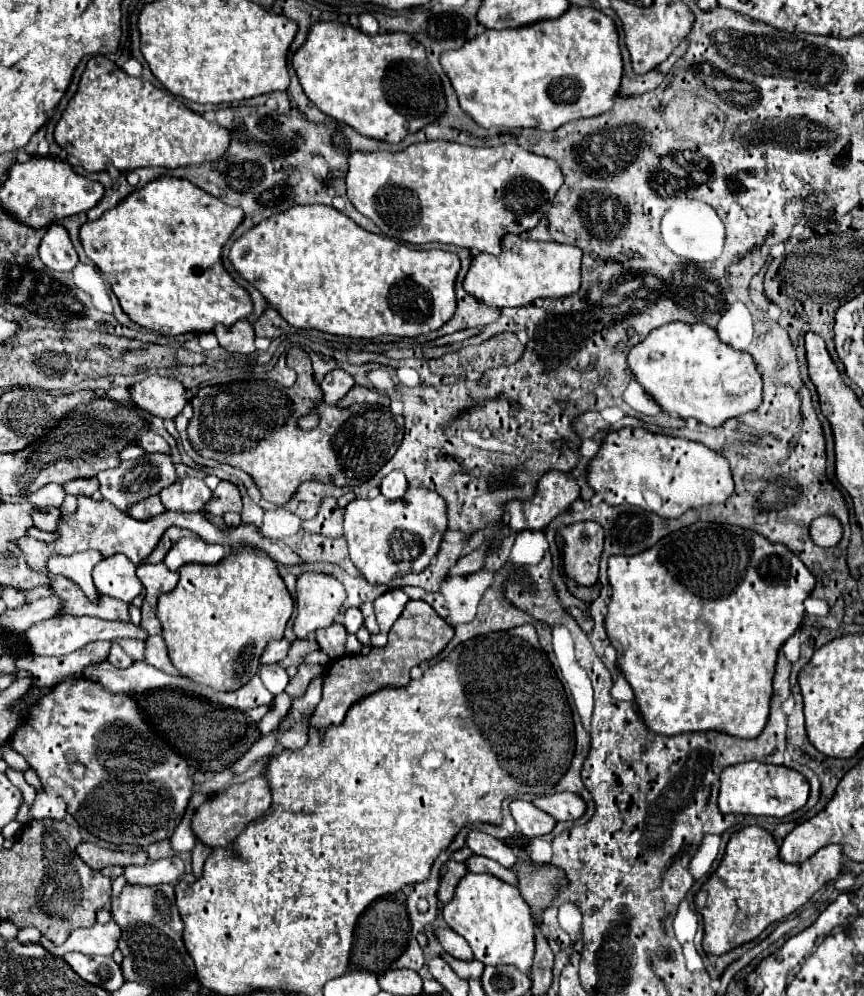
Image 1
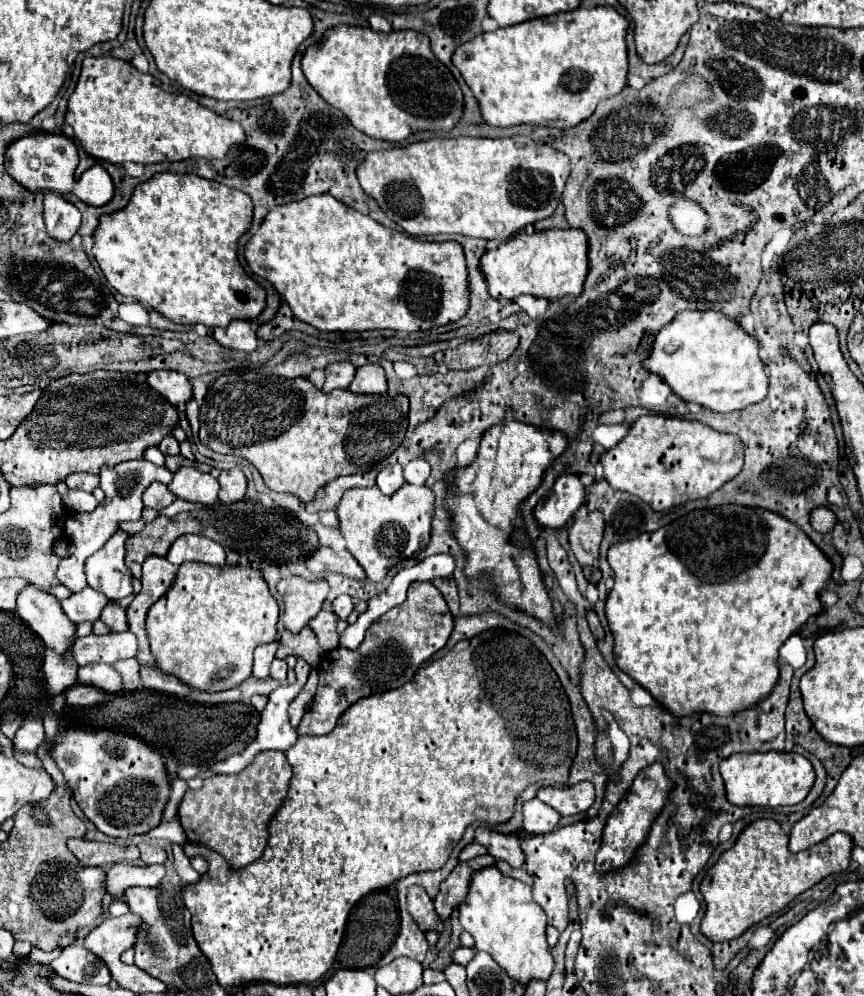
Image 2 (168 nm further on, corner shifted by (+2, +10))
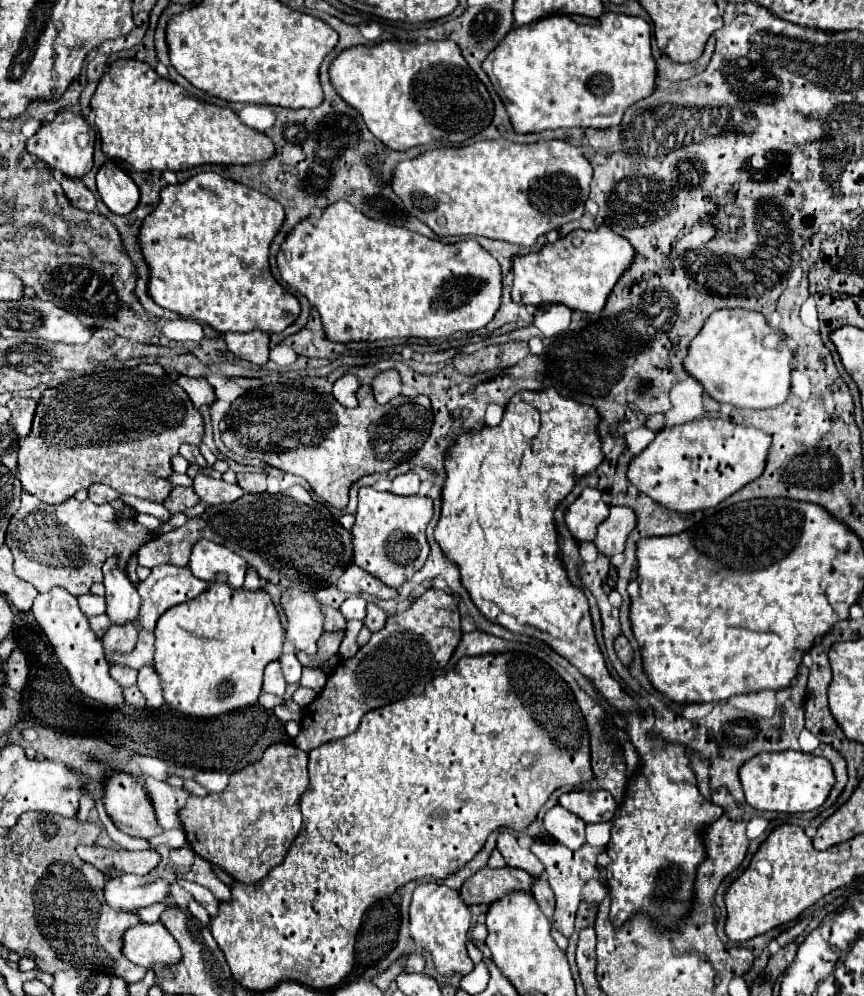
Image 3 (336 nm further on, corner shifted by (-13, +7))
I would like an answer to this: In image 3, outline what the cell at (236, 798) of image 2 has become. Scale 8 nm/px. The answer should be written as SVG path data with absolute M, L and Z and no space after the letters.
M273 743L265 749L261 761L251 763L249 767L231 775L229 785L221 793L211 793L205 797L189 797L187 803L179 811L179 819L185 827L187 843L191 849L209 861L215 867L227 871L235 881L245 885L255 885L267 877L267 873L283 863L291 843L301 831L301 811L299 797L309 785L307 775L307 753L299 751L293 743Z

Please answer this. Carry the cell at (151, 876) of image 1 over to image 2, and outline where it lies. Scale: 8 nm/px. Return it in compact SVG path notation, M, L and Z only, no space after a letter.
M114 864L108 870L106 886L112 896L122 896L122 892L130 886L146 886L154 888L166 874L164 864L140 866L140 864Z

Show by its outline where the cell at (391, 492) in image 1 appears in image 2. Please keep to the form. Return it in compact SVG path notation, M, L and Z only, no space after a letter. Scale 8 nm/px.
M392 464L392 466L386 466L384 470L380 470L380 474L376 478L376 484L384 494L394 494L404 484L402 466L400 464Z

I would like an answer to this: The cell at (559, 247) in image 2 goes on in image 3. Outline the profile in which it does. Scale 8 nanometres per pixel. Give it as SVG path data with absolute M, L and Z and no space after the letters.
M597 227L593 231L575 229L567 237L547 243L539 253L529 253L513 261L513 301L523 305L563 303L569 309L599 313L605 307L607 295L613 291L617 279L631 267L635 249L627 239L615 235L611 227Z

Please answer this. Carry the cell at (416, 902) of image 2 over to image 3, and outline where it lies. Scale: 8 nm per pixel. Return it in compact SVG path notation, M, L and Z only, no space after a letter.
M427 881L419 883L413 891L413 899L409 905L409 933L411 939L423 947L419 955L431 955L433 965L443 977L451 977L453 973L467 975L473 971L473 961L467 955L467 931L471 927L469 907L463 903L459 891L449 889L443 883Z

